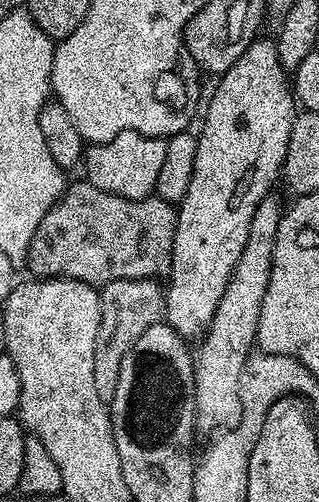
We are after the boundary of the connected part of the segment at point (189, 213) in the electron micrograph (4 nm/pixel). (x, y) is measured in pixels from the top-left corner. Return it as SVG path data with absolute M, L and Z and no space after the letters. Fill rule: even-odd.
M272 39L254 40L251 46L243 50L243 54L239 54L239 62L235 62L235 66L220 73L218 89L207 115L199 124L201 132L196 133L195 170L191 174L191 186L187 186L187 194L177 208L173 261L167 273L170 284L163 292L164 319L181 336L200 338L209 331L215 306L219 306L219 298L223 298L223 290L227 290L227 282L235 270L235 262L239 262L239 254L243 254L255 206L270 195L272 188L269 187L276 180L278 183L282 175L294 115L293 89L287 79L287 69L279 62L277 45Z

